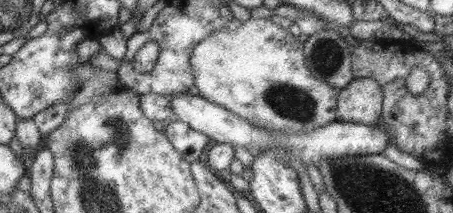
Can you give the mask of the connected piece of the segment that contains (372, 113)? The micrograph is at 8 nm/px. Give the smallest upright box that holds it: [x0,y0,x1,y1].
[336,78,382,125]

